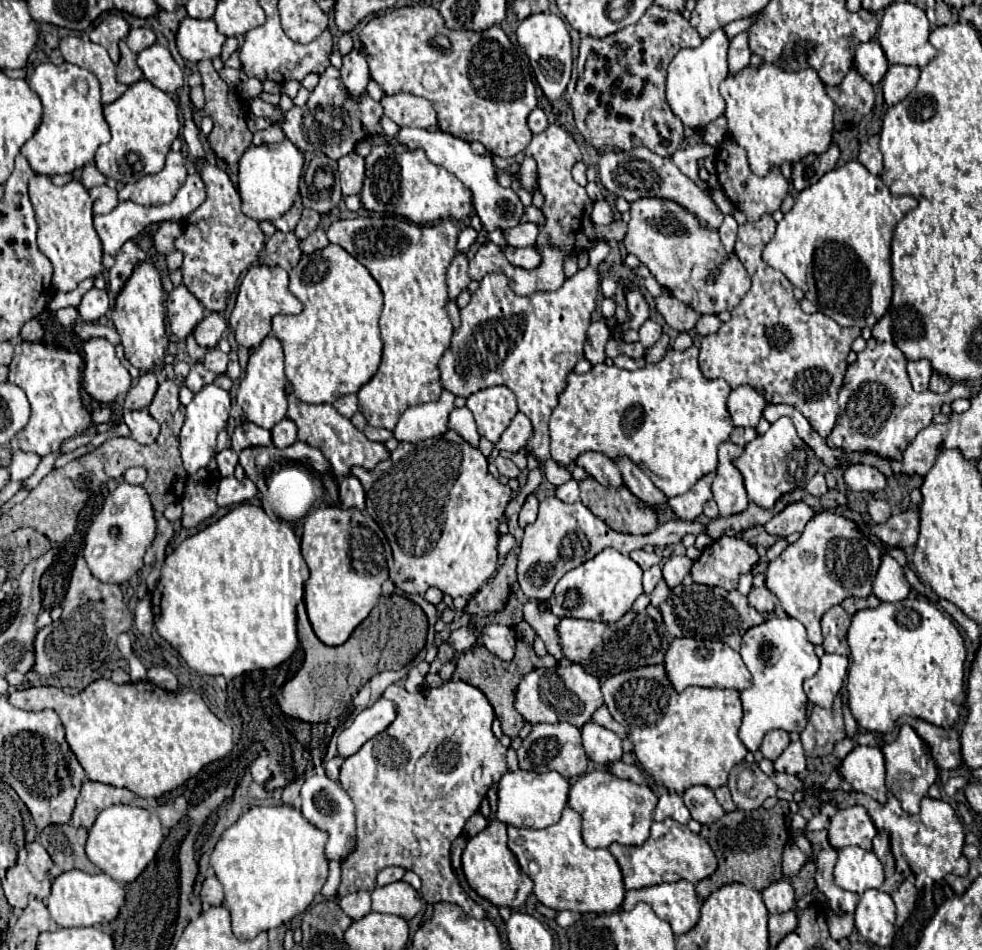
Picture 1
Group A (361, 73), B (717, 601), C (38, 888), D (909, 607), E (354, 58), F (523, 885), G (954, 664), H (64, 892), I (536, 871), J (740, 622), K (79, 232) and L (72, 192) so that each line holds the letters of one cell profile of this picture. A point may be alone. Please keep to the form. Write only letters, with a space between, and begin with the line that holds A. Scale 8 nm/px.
A E
B J
C
D G
F
H
I
K L

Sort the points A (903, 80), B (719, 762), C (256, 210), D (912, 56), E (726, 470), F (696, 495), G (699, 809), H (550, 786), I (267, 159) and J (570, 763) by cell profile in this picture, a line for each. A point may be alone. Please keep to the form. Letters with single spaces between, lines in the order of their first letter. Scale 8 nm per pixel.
A
B
C I
D
E
F
G
H
J

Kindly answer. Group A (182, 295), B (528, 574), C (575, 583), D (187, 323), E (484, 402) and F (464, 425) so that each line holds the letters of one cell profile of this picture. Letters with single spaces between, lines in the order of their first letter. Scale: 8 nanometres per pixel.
A D
B
C
E
F

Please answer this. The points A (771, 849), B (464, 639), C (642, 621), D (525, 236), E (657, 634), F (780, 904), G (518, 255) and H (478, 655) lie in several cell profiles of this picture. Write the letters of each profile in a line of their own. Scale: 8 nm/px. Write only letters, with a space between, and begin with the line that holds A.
A
B
C E
D
F
G
H

